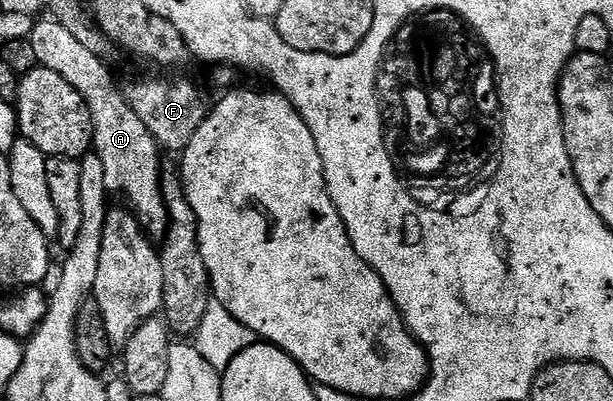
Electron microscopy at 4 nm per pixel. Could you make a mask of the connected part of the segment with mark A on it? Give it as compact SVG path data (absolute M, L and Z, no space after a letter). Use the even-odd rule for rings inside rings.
M49 17L42 18L35 22L30 35L36 61L38 66L52 69L52 73L60 73L60 77L64 77L64 81L68 81L68 85L72 85L72 89L84 97L94 126L92 151L104 164L107 192L119 191L126 198L125 206L151 240L165 240L170 218L162 196L163 152L152 133L148 133L144 121L140 121L140 117L136 117L128 105L120 87L118 91L113 75L106 68L109 67L107 60L91 53L69 29L64 29L64 25Z

